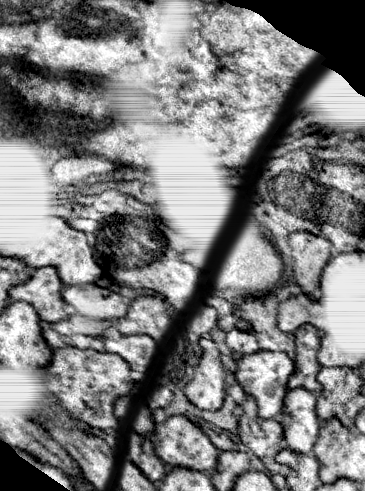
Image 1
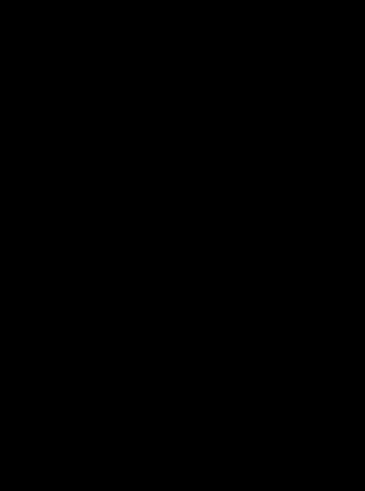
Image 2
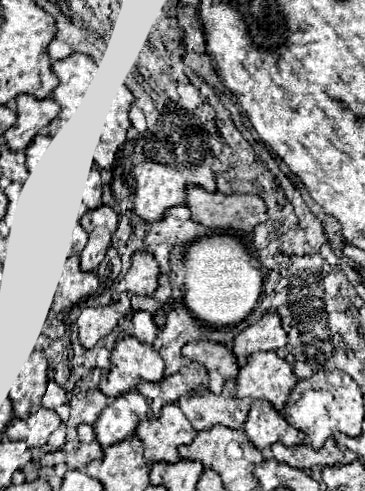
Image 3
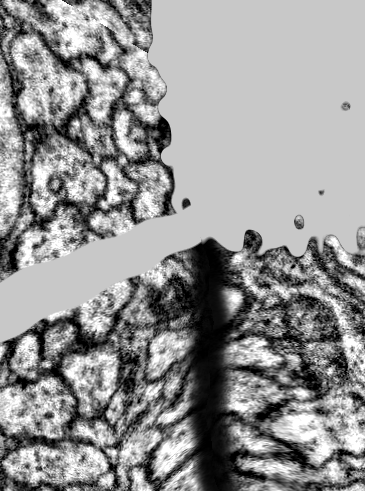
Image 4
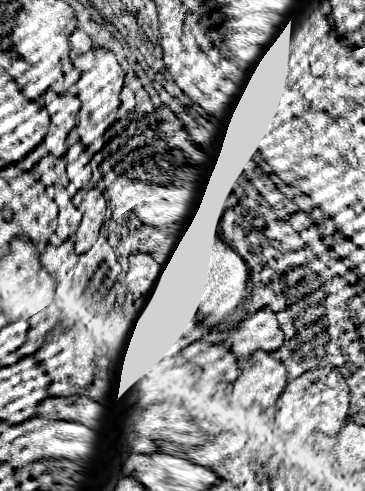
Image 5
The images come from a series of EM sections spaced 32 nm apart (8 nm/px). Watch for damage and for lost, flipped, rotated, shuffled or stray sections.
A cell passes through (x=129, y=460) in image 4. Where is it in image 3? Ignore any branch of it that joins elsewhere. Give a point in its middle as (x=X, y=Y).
(x=87, y=403)

